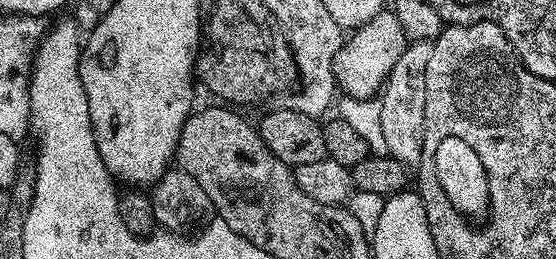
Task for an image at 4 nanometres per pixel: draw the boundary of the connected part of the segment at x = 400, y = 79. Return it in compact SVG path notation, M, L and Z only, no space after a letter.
M416 40L407 43L404 54L392 66L390 76L380 93L380 127L384 129L384 146L394 160L407 166L417 166L424 150L424 74L426 63L432 58L432 43L428 40Z

